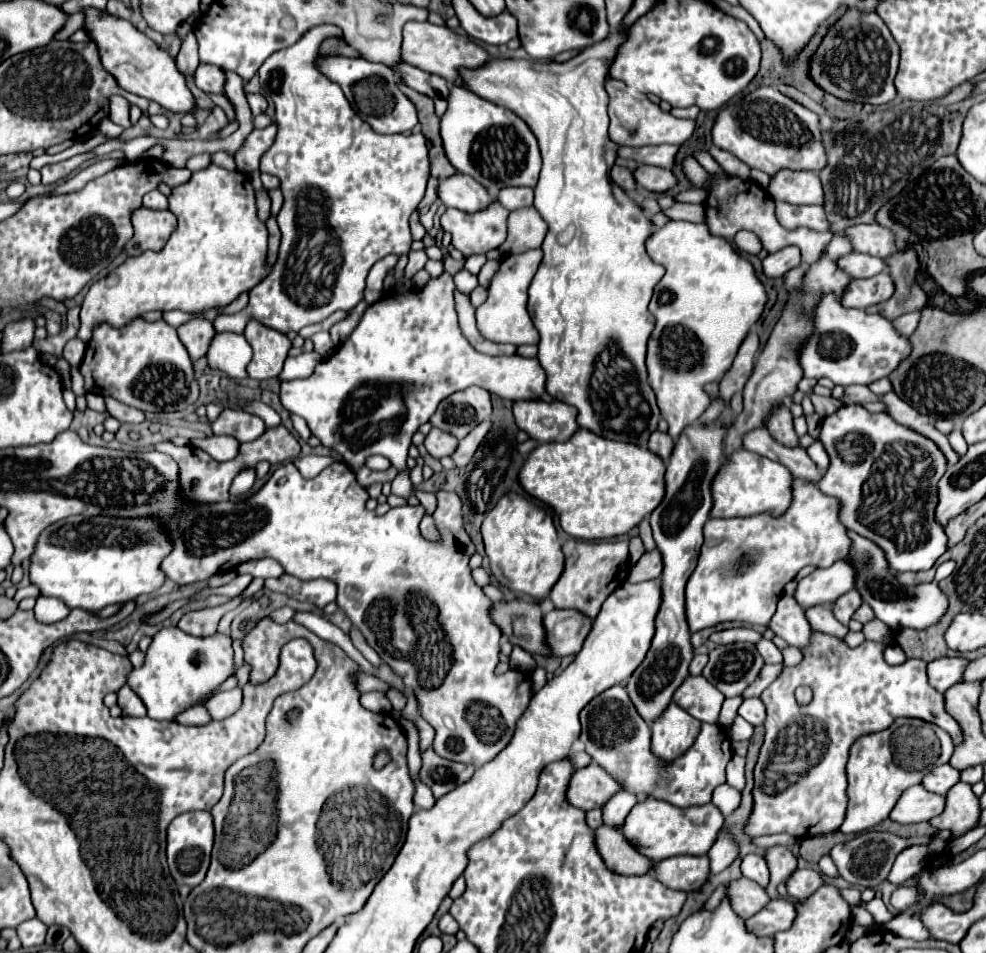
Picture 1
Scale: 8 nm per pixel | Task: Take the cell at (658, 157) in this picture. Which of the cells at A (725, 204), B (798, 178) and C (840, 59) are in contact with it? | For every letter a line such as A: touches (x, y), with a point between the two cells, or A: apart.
A: apart
B: apart
C: apart

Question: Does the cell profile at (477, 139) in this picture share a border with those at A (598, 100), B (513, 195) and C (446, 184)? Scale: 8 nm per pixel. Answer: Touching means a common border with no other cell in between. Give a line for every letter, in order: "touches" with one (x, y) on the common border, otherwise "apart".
A: touches (520, 118)
B: touches (514, 185)
C: touches (477, 181)

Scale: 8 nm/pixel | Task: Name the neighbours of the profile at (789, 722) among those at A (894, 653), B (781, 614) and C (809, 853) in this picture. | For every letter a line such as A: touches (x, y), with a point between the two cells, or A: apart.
A: touches (889, 662)
B: touches (801, 652)
C: touches (819, 834)

